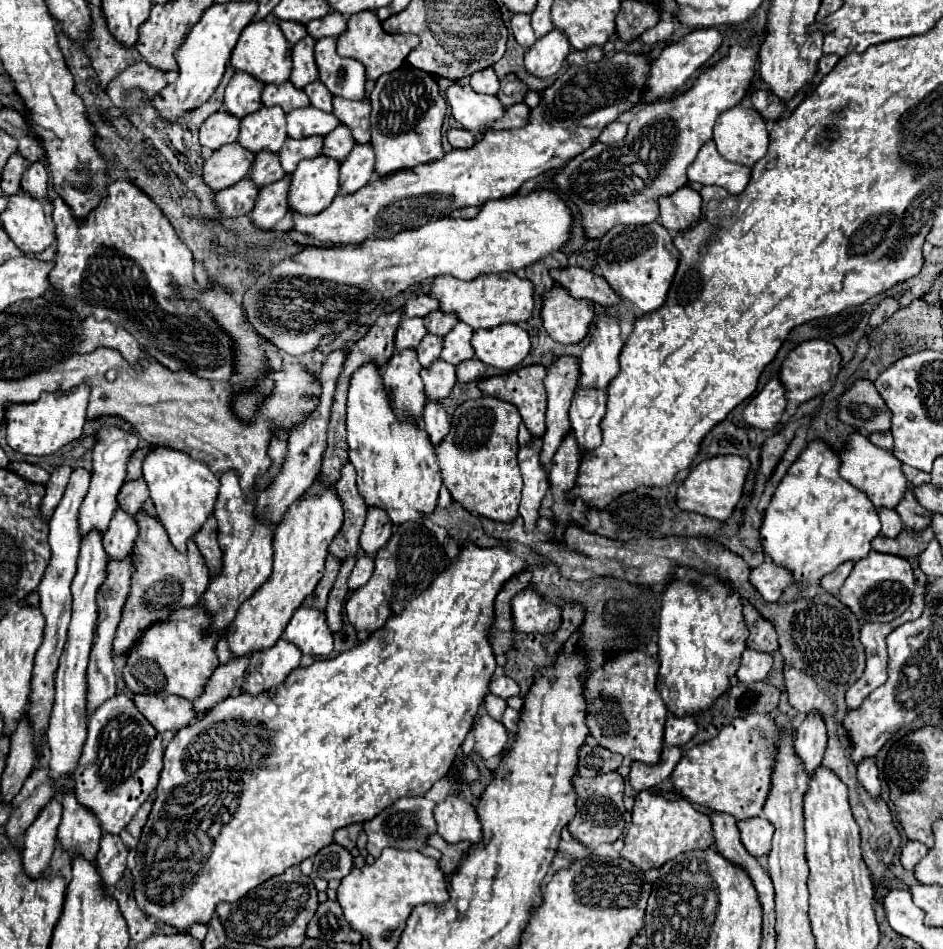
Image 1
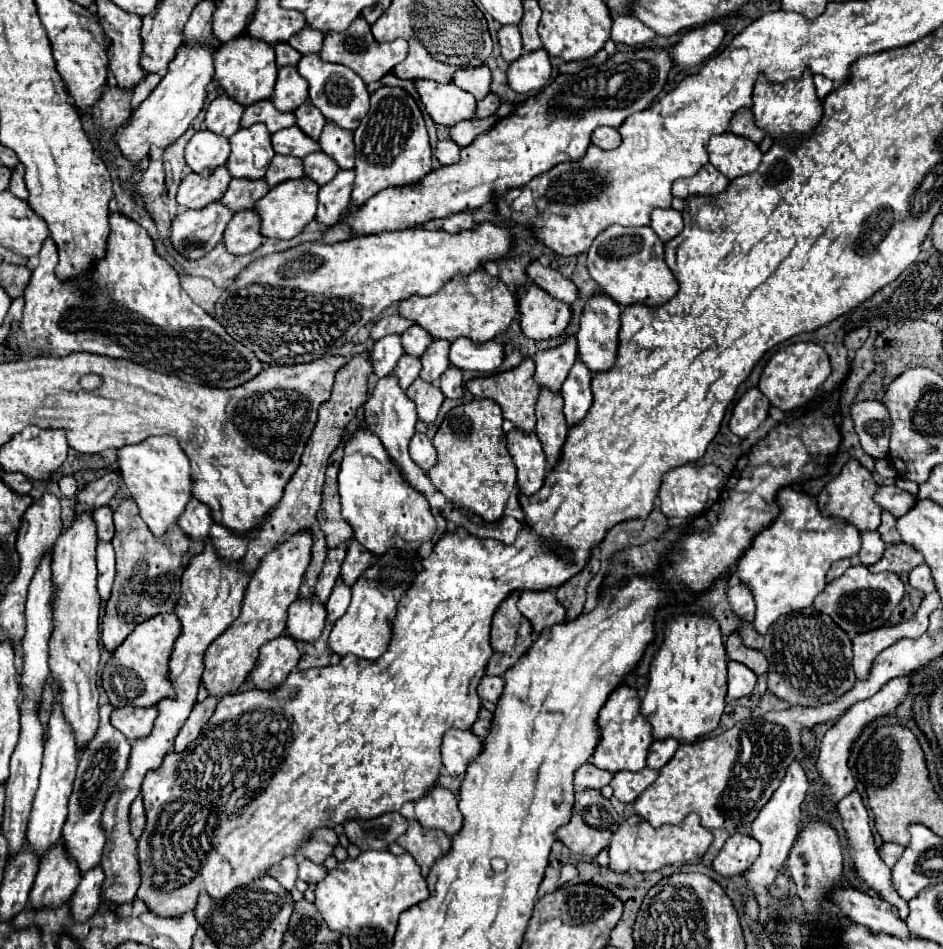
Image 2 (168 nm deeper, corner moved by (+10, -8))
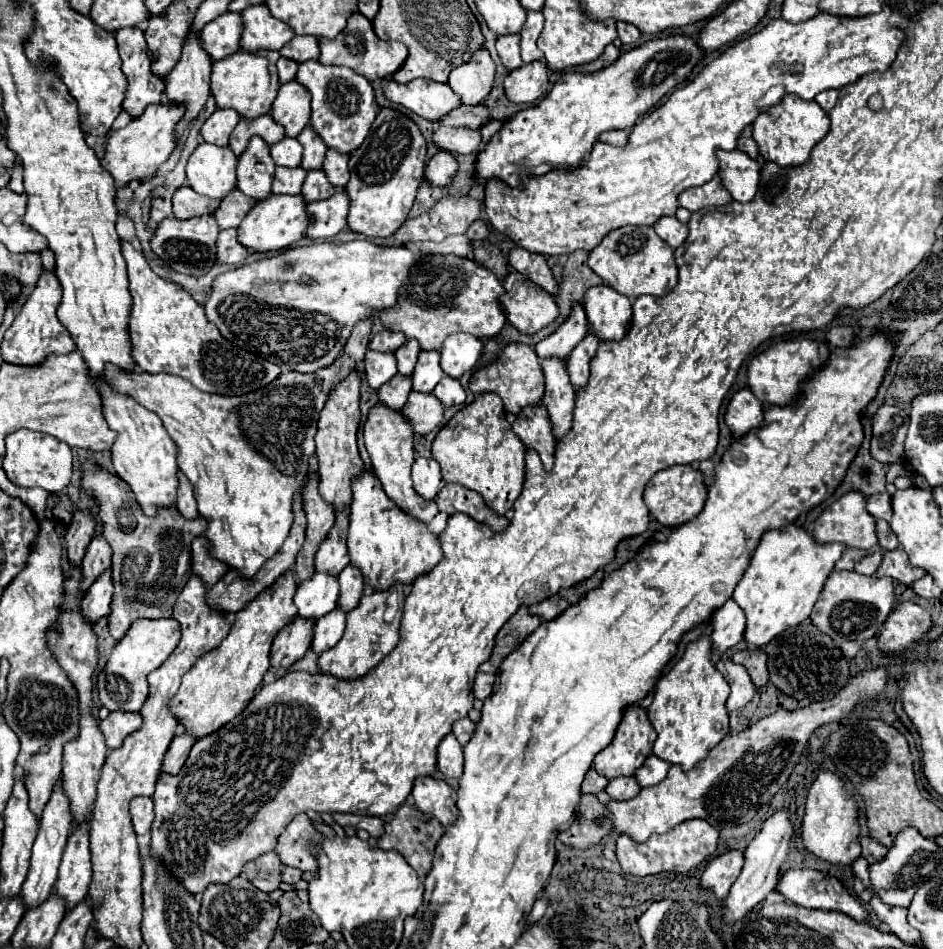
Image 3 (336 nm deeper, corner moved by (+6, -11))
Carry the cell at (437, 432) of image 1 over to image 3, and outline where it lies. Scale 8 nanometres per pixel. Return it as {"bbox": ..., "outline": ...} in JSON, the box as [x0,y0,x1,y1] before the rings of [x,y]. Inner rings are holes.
{"bbox":[412,457,442,501],"outline":[[[416,457],[414,465],[412,465],[412,483],[414,483],[414,491],[432,501],[436,499],[440,487],[442,487],[442,475],[440,475],[440,465],[434,459],[424,459],[424,457]]]}

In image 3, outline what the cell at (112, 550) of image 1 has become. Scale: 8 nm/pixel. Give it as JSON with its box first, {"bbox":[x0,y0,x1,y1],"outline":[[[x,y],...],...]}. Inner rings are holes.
{"bbox":[82,569,112,623],"outline":[[[110,569],[100,575],[94,581],[94,587],[90,587],[86,591],[86,599],[82,601],[82,613],[86,615],[86,619],[90,619],[92,623],[96,623],[100,617],[110,613],[110,601],[112,601],[112,581],[110,581]]]}

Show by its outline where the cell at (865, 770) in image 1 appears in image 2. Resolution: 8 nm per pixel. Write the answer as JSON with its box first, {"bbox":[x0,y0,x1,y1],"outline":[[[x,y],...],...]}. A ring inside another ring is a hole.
{"bbox":[838,788,908,920],"outline":[[[854,788],[854,792],[850,792],[850,796],[844,796],[840,802],[838,802],[838,812],[844,820],[844,830],[848,832],[848,838],[850,838],[850,850],[852,850],[852,858],[854,858],[854,866],[858,870],[858,874],[868,882],[870,888],[874,888],[882,900],[890,902],[892,906],[896,906],[900,910],[900,918],[906,920],[908,916],[908,902],[902,900],[902,896],[898,896],[898,892],[894,892],[894,884],[890,880],[890,868],[886,864],[882,864],[882,858],[878,856],[878,850],[876,850],[876,844],[874,844],[874,838],[872,838],[872,832],[870,832],[870,826],[868,826],[868,812],[866,812],[866,806],[862,802],[862,796],[858,794],[858,790]]]}

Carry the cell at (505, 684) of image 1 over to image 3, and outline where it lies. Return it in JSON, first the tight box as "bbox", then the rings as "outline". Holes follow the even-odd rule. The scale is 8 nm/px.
{"bbox":[474,673,494,701],"outline":[[[478,673],[476,679],[474,679],[474,697],[484,701],[490,695],[492,685],[494,685],[494,675],[490,675],[490,673]]]}

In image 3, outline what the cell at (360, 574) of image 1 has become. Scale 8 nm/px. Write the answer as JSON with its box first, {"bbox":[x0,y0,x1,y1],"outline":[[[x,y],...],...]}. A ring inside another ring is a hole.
{"bbox":[310,609,346,655],"outline":[[[334,609],[330,611],[330,615],[320,617],[314,627],[314,641],[310,651],[314,651],[316,655],[322,655],[330,647],[334,647],[340,641],[344,627],[346,627],[346,613],[340,609]]]}

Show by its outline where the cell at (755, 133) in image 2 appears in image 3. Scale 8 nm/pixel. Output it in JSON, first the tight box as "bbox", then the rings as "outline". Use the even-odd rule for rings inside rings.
{"bbox":[736,127,758,159],"outline":[[[746,127],[744,131],[742,131],[742,135],[738,137],[738,145],[736,145],[736,149],[738,151],[742,151],[742,153],[746,153],[746,155],[750,155],[752,159],[758,159],[758,147],[756,147],[756,141],[752,139],[752,129],[750,127]]]}

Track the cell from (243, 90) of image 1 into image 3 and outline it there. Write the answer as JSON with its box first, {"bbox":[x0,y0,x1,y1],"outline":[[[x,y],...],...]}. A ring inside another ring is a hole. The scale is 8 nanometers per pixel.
{"bbox":[200,109,240,147],"outline":[[[216,109],[200,129],[200,135],[206,143],[226,147],[228,137],[234,131],[234,125],[240,121],[240,115],[234,109]]]}

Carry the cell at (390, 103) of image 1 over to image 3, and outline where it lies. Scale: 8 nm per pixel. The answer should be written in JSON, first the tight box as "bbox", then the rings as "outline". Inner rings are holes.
{"bbox":[344,109,426,237],"outline":[[[382,109],[376,115],[370,135],[366,137],[362,147],[350,153],[350,181],[344,187],[350,199],[348,229],[356,233],[364,233],[368,237],[390,237],[394,231],[398,231],[402,223],[408,219],[408,211],[412,209],[416,191],[424,177],[424,167],[426,167],[426,141],[420,129],[406,115],[394,109]]]}

